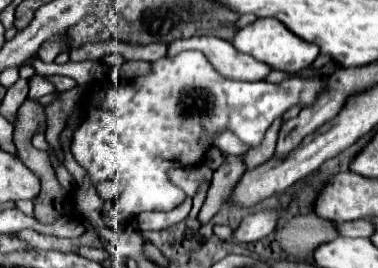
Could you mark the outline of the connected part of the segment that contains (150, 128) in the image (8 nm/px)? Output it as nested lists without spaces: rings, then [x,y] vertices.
[[[182,51],[174,57],[162,57],[154,63],[150,63],[150,73],[140,75],[134,79],[128,79],[126,85],[114,87],[114,89],[92,89],[86,99],[86,117],[78,125],[72,137],[72,155],[74,159],[86,169],[88,181],[80,183],[71,193],[70,202],[74,206],[72,212],[82,215],[82,209],[87,209],[90,201],[94,198],[101,201],[97,195],[94,185],[100,181],[116,179],[122,183],[122,193],[114,202],[103,202],[101,211],[106,211],[103,217],[116,217],[118,221],[132,221],[136,219],[142,211],[172,211],[178,207],[184,199],[186,193],[176,187],[168,171],[170,169],[184,169],[190,165],[200,165],[216,147],[214,137],[230,131],[234,133],[242,143],[250,147],[258,147],[272,125],[272,121],[280,115],[284,115],[292,105],[300,101],[302,95],[302,105],[308,105],[316,93],[324,89],[324,83],[314,83],[306,81],[300,77],[292,77],[280,85],[258,81],[258,83],[246,83],[246,81],[234,81],[222,77],[210,61],[200,53],[200,51]]]

